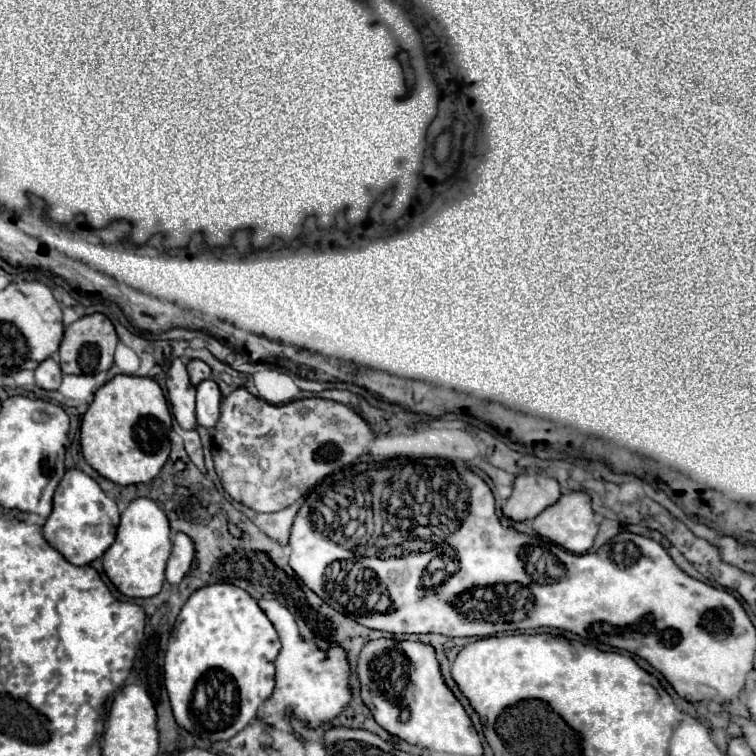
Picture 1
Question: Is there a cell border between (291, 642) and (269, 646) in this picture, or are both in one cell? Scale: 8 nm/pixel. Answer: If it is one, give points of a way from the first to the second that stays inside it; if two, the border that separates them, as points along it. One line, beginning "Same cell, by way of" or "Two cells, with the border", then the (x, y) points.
Two cells, with the border (257, 717), (259, 707), (270, 699), (274, 691), (276, 677), (275, 661), (281, 650), (278, 633), (270, 619), (260, 608), (258, 601)

